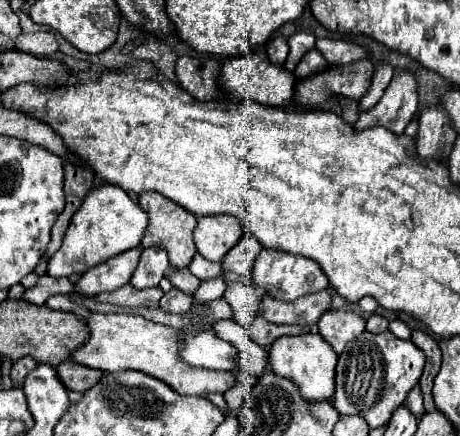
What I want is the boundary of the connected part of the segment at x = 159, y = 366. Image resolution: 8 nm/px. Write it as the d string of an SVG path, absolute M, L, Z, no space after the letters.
M90 312L86 318L90 336L88 340L72 352L72 360L80 362L88 368L98 368L108 374L118 372L144 372L148 376L154 376L162 382L166 382L170 388L174 388L180 394L194 394L194 396L206 396L208 392L226 392L232 386L232 374L230 372L212 372L212 370L200 370L192 366L184 366L176 358L176 328L150 322L136 314L98 314Z

